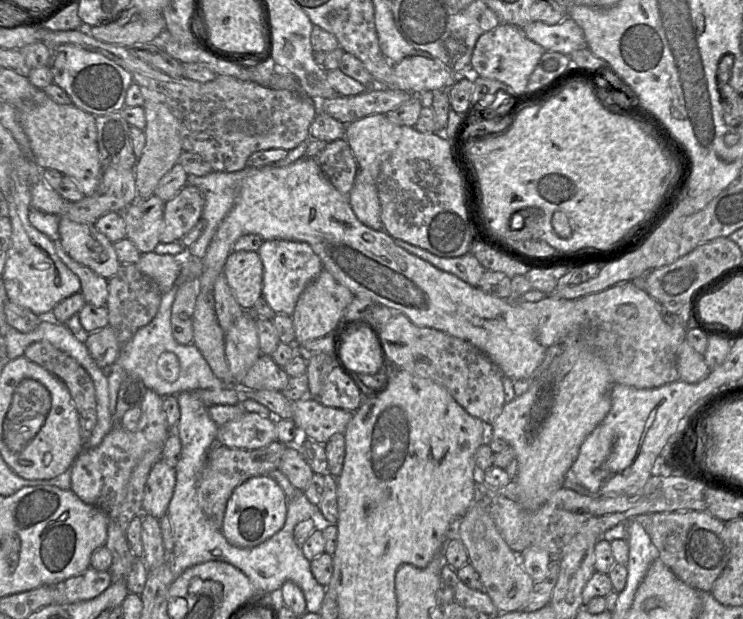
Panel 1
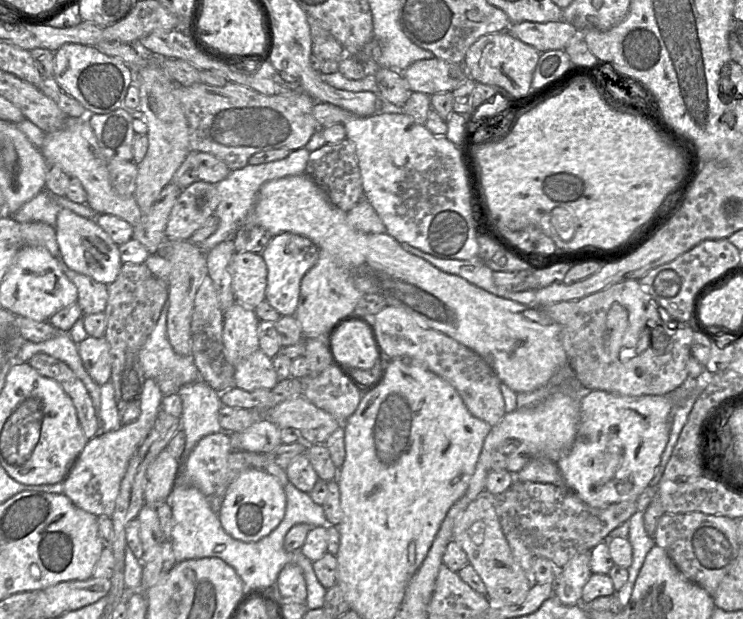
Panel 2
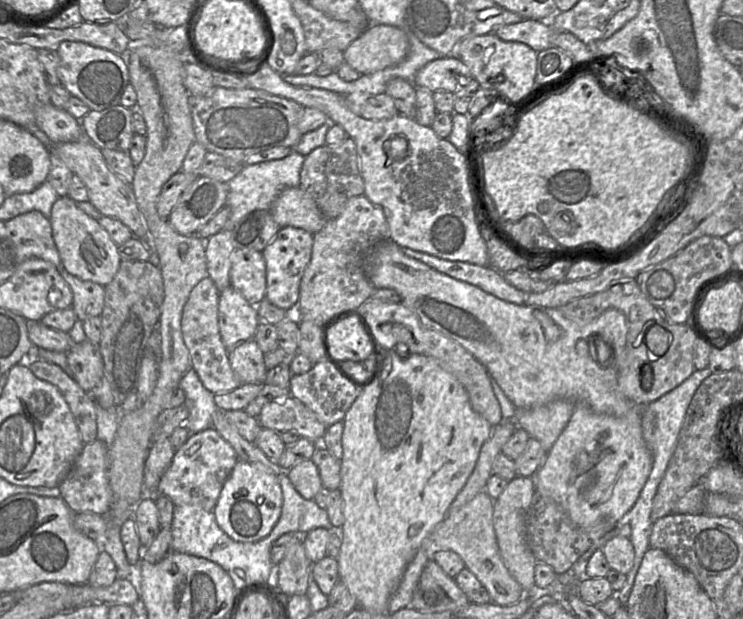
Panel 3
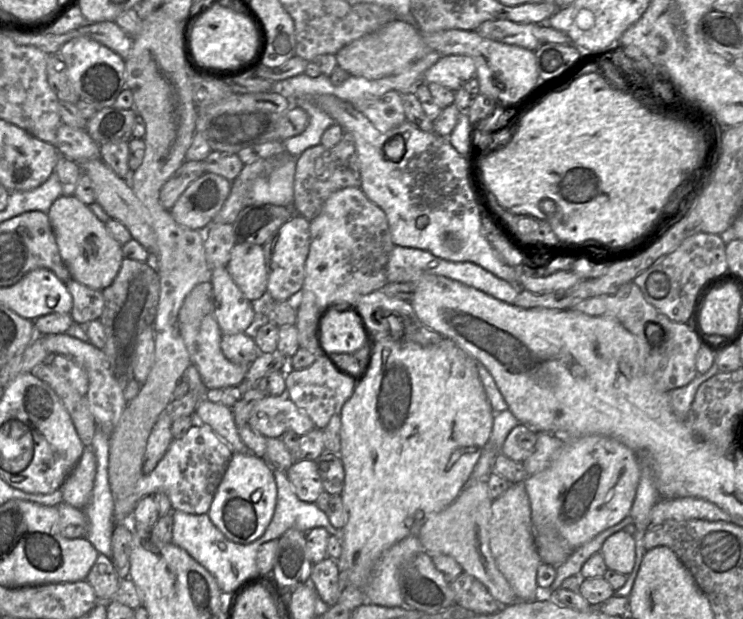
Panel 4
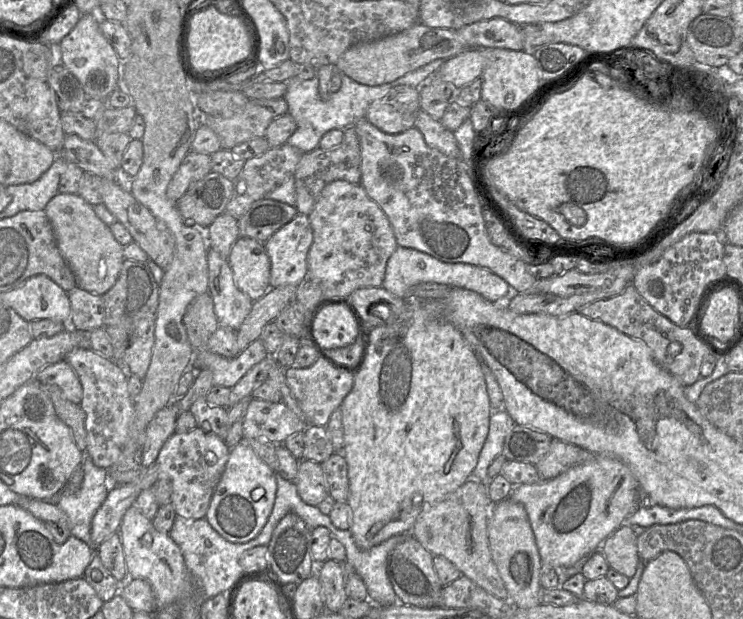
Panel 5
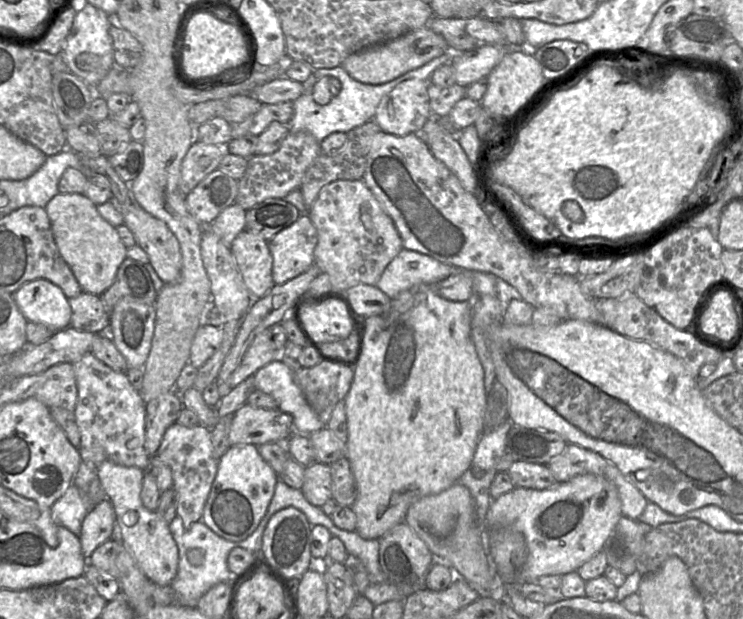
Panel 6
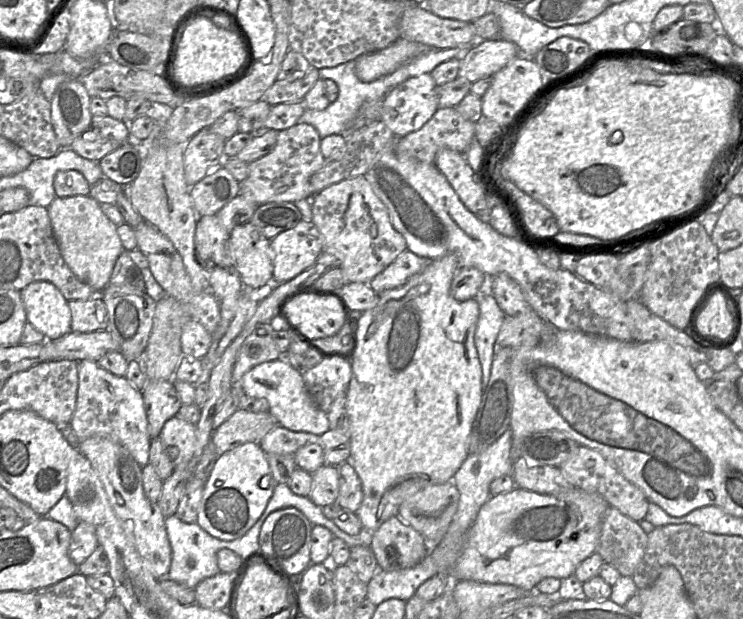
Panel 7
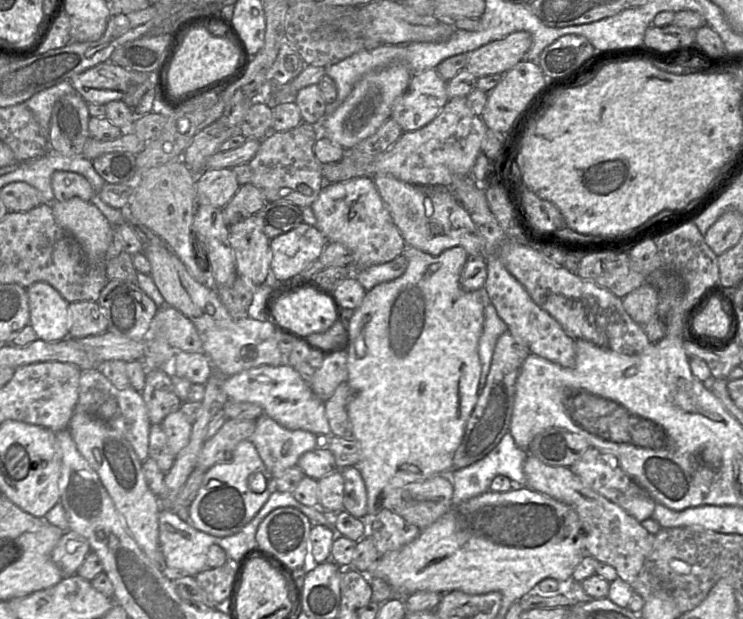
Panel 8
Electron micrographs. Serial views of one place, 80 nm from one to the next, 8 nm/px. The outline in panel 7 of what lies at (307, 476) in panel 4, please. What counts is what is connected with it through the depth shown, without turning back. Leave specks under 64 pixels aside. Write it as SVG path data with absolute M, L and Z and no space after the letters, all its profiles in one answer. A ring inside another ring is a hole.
M323 465L309 474L312 477L309 499L319 507L335 503L339 493L338 468L332 465Z

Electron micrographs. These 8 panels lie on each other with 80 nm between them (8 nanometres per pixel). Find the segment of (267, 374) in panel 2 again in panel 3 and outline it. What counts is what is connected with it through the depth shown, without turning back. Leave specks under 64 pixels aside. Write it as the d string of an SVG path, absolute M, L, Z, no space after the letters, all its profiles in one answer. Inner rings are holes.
M253 339L244 341L228 351L231 368L241 383L263 384L267 374L264 352Z

